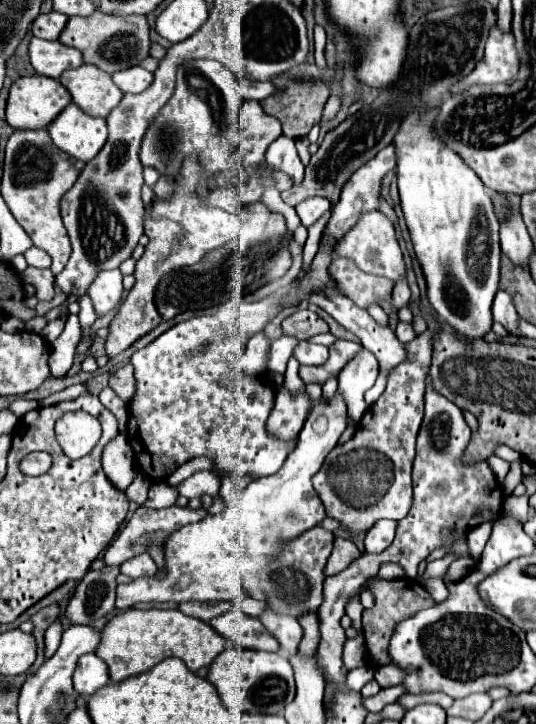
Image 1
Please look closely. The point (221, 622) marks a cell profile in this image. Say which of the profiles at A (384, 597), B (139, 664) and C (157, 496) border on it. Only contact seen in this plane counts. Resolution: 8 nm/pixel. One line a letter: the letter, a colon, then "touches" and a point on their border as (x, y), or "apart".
A: apart
B: touches (219, 632)
C: apart

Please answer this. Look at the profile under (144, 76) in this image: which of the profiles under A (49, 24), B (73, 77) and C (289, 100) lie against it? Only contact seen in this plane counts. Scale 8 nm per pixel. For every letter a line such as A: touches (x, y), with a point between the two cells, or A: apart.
A: apart
B: touches (116, 85)
C: apart

